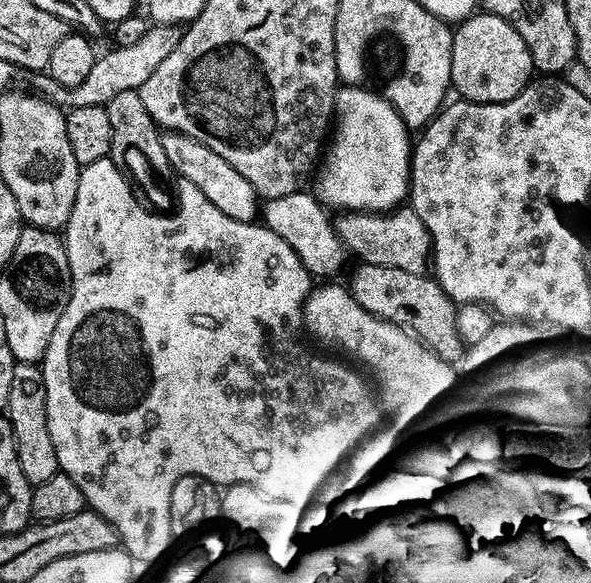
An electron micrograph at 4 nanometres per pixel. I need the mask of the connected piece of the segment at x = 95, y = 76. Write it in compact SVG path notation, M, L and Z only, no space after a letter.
M149 25L148 30L140 40L134 44L116 46L99 55L96 63L90 68L90 73L86 75L86 80L77 86L63 86L58 84L46 72L32 72L27 75L27 85L42 98L47 98L49 102L56 103L61 108L71 108L73 106L102 106L107 107L108 101L118 92L126 90L139 90L140 86L150 78L150 72L174 52L178 46L182 30L180 26L158 26Z

